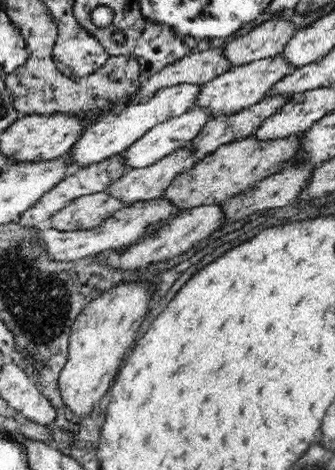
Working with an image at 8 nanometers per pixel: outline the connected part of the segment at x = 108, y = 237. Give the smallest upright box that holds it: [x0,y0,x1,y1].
[40,196,178,261]

